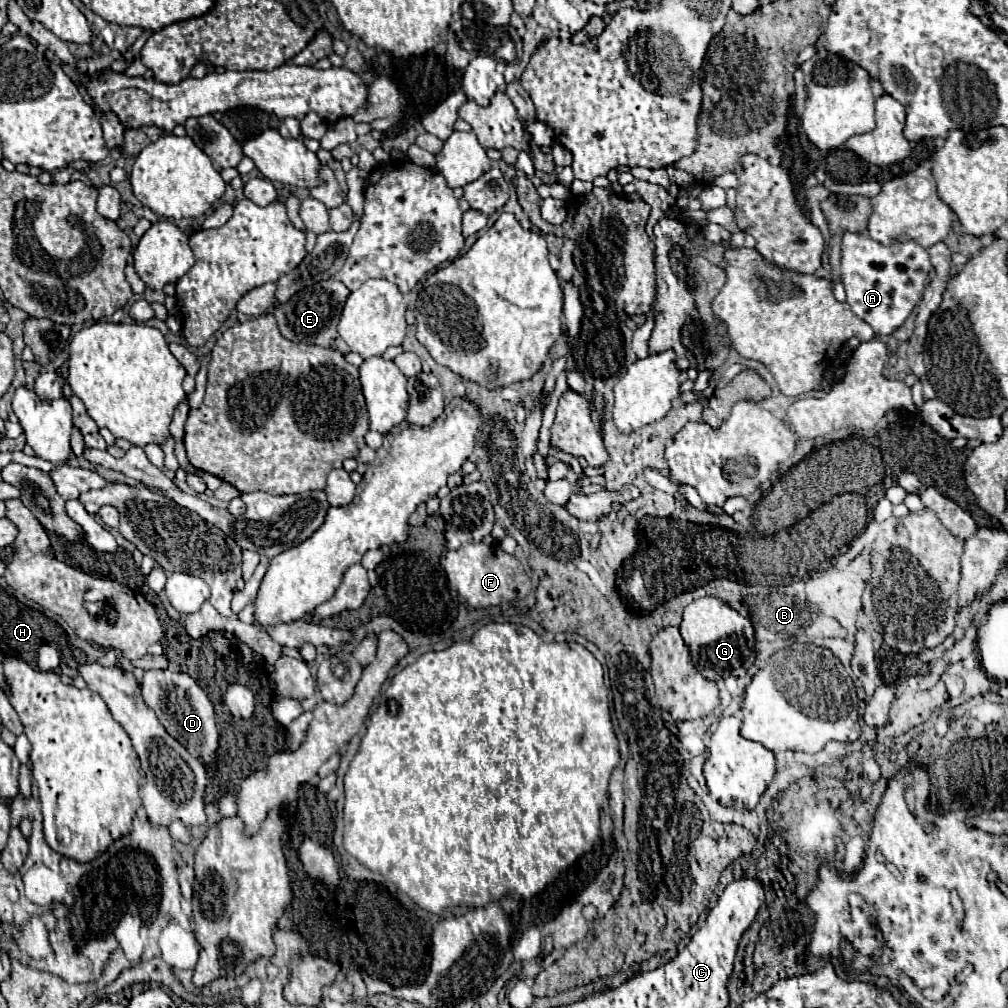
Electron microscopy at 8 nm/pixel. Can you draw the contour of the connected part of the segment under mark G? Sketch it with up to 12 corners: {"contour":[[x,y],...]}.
{"contour":[[718,598],[684,608],[694,668],[720,680],[754,664],[752,626]]}

